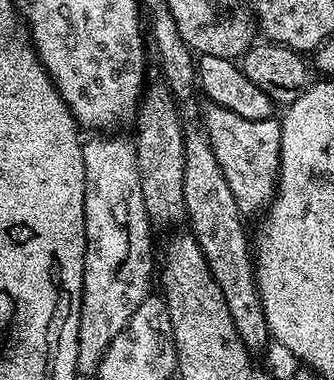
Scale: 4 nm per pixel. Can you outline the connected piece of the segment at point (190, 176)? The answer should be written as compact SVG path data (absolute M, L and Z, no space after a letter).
M189 131L185 134L183 199L187 225L211 267L211 275L215 275L223 291L223 299L227 299L227 311L231 311L231 319L235 319L235 331L239 331L239 339L243 339L250 353L257 355L265 344L270 344L271 338L261 296L257 293L251 237L245 234L245 225L241 222L244 221L243 215L231 187L227 187L223 167L219 167L208 140L200 132L197 133Z

